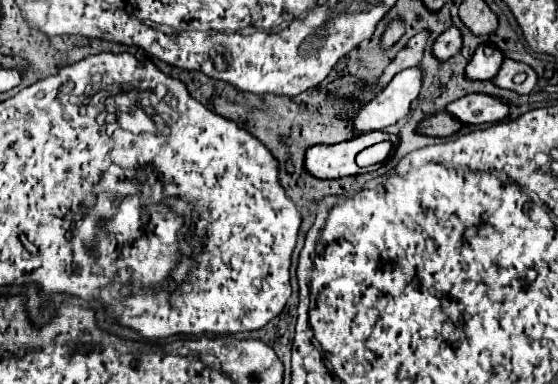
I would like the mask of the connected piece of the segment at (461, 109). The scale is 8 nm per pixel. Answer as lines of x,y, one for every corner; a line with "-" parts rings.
472,93
466,95
446,107
452,117
458,117
462,123
498,123
510,115
510,101
486,95
486,93

